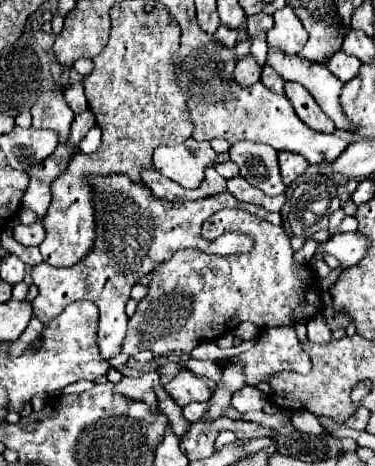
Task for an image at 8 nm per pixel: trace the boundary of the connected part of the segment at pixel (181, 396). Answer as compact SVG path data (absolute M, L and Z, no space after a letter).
M182 369L172 381L164 385L164 389L170 393L170 397L180 405L188 405L194 401L208 401L210 399L210 387L200 377L192 375L190 371Z

